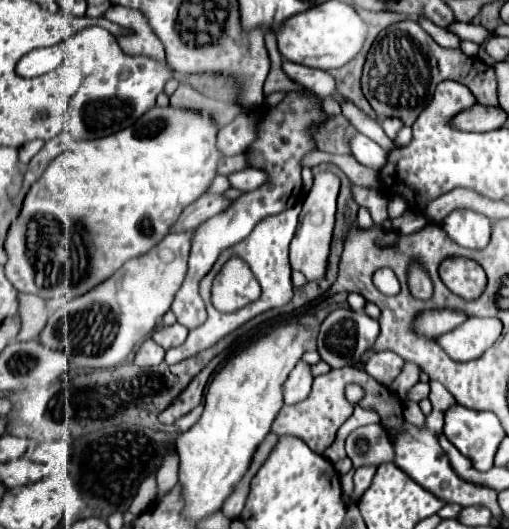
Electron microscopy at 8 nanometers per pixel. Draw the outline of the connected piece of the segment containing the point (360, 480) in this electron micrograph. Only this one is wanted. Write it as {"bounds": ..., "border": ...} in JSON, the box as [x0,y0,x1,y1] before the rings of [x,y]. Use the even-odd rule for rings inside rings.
{"bounds":[351,467,377,503],"border":[[[359,467],[355,471],[355,491],[353,491],[353,497],[351,497],[351,503],[357,503],[363,493],[365,493],[365,487],[369,487],[369,481],[375,477],[375,471],[377,467]]]}

